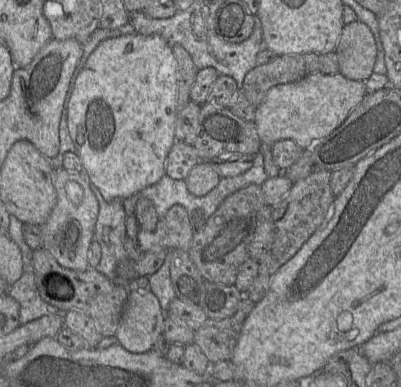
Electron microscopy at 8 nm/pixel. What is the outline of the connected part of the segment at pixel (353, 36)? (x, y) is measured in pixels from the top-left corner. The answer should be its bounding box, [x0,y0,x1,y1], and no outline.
[335,22,377,81]

